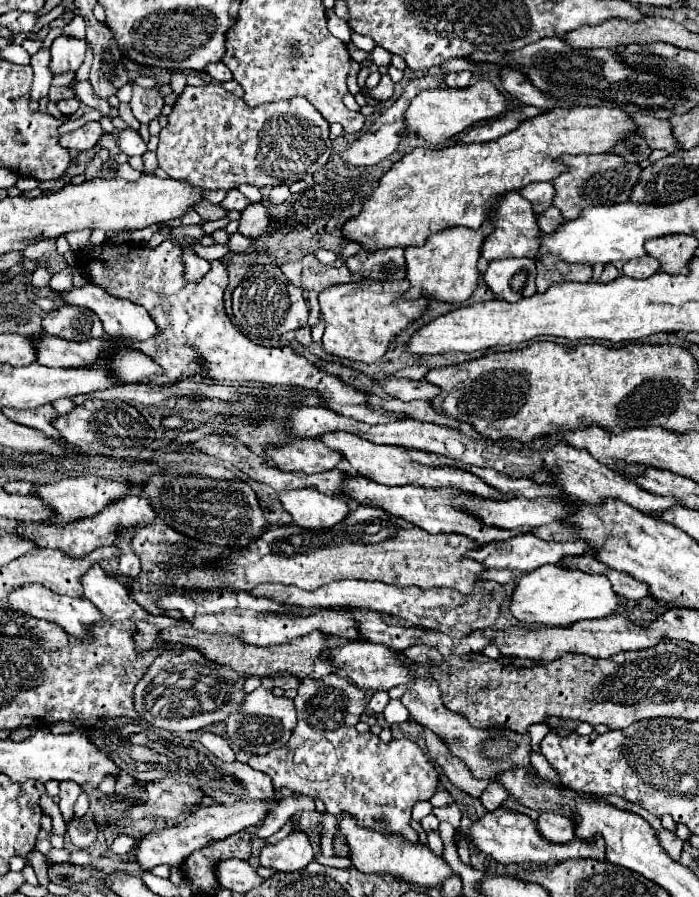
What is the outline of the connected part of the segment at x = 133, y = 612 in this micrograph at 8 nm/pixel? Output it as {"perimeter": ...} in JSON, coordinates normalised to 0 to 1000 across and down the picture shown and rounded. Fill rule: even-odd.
{"perimeter":[[[140,630],[129,634],[123,643],[117,643],[117,654],[120,666],[132,670],[149,683],[152,690],[189,695],[197,695],[197,690],[203,692],[217,690],[217,686],[186,666],[180,652],[163,648],[160,643],[152,643],[152,639],[146,639]]]}

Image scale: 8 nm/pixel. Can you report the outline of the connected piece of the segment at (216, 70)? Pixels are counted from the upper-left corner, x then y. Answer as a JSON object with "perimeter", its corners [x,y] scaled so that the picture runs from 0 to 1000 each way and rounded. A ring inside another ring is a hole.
{"perimeter":[[[300,70],[295,75],[295,81],[309,90],[329,90],[332,88],[332,81],[320,70]]]}

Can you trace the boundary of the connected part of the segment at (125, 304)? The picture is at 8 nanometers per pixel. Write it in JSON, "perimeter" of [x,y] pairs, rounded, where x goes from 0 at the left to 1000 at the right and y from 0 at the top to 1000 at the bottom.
{"perimeter":[[[126,315],[120,320],[103,320],[100,327],[92,329],[92,336],[97,340],[112,340],[112,342],[123,342],[129,347],[134,347],[146,362],[149,362],[149,369],[160,376],[160,378],[189,378],[189,380],[209,380],[209,378],[217,378],[226,373],[226,362],[220,360],[220,356],[212,351],[212,347],[200,340],[192,340],[180,333],[169,333],[169,331],[160,331],[155,329],[146,320],[134,318],[134,315]]]}

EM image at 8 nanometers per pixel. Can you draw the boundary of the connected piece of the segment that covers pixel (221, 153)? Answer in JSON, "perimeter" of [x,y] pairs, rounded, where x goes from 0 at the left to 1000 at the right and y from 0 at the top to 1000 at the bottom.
{"perimeter":[[[298,93],[289,97],[266,97],[240,128],[240,139],[229,146],[229,159],[223,166],[229,186],[249,200],[263,200],[295,213],[338,211],[346,204],[366,208],[418,206],[438,195],[449,195],[466,184],[475,159],[472,139],[435,108],[418,108],[398,115],[381,115],[372,119],[355,119],[343,108],[318,99],[315,93]]]}

